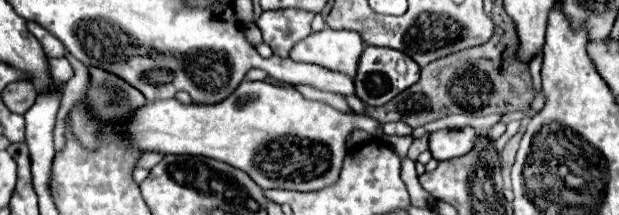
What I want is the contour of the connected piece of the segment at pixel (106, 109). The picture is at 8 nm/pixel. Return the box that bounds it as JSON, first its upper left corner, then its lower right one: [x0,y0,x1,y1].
[86,68,146,120]

